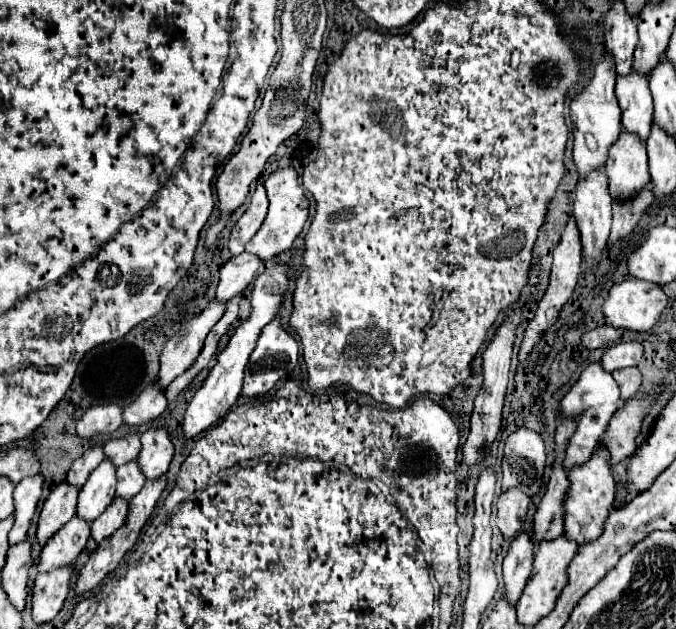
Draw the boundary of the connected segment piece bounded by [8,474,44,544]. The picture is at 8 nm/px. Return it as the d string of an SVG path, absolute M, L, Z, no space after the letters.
M36 474L32 478L24 478L16 488L14 488L14 506L16 506L16 522L10 532L10 544L16 544L26 538L26 532L30 528L30 522L34 518L40 494L42 494L44 478L42 474Z

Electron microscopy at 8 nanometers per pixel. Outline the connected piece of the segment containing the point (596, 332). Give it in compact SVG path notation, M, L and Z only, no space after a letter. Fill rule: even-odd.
M604 324L604 326L598 326L594 330L588 330L586 334L582 334L580 340L588 350L594 350L594 348L604 348L604 346L618 342L622 338L622 334L624 334L624 330L614 328L610 324Z

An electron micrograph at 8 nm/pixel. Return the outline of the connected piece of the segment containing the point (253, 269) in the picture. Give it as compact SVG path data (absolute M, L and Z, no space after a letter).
M242 252L240 256L232 256L228 262L220 268L220 284L216 290L216 296L220 300L228 300L248 288L248 284L256 278L258 270L262 266L262 260L256 254Z

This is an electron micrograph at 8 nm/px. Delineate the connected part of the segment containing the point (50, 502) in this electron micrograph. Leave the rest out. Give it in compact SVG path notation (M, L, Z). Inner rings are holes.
M64 480L44 500L44 508L40 512L40 522L38 522L38 530L36 530L36 538L40 544L46 544L48 538L76 514L78 492L80 492L80 488L76 488Z

